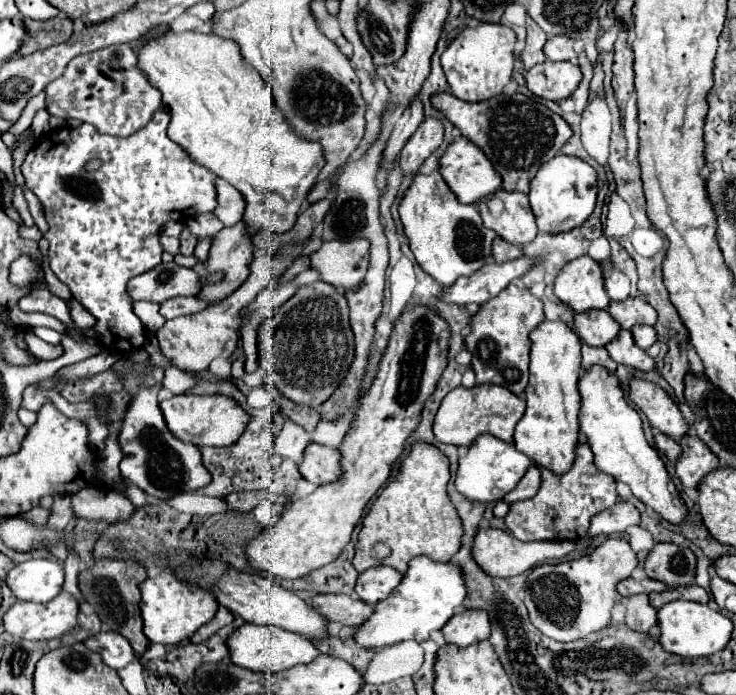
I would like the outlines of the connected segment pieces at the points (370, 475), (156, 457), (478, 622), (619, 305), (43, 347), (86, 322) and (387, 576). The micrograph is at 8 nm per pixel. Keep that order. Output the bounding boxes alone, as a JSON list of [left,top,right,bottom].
[[245,306,447,580],[117,384,211,500],[443,610,491,646],[607,296,657,328],[17,330,63,360],[71,302,96,330],[355,566,403,604]]

